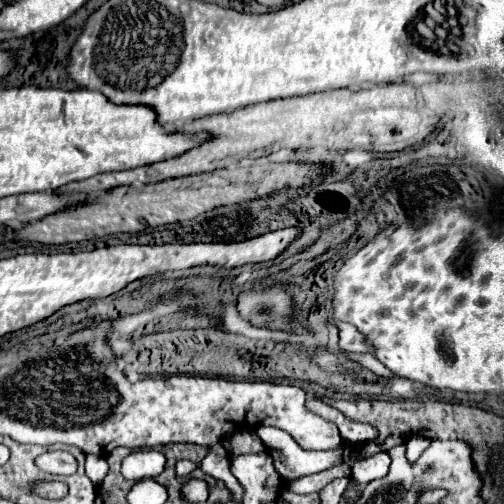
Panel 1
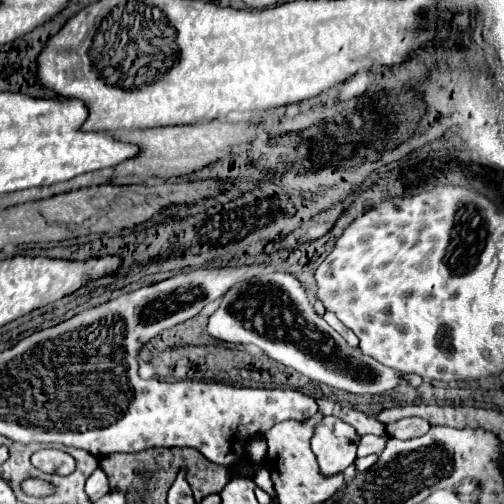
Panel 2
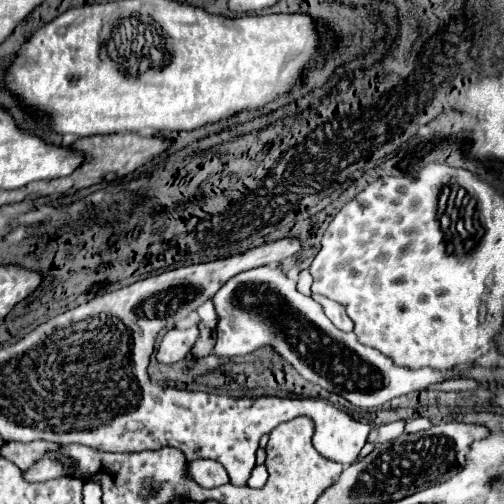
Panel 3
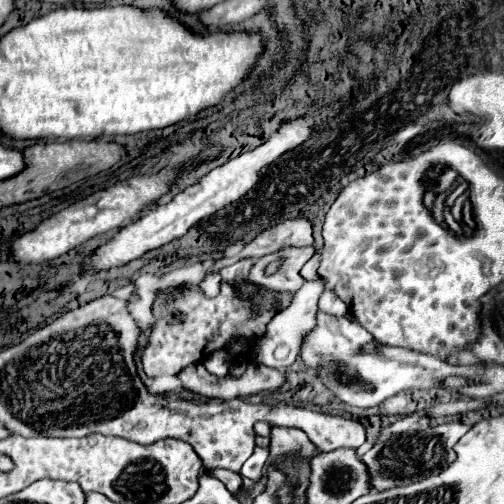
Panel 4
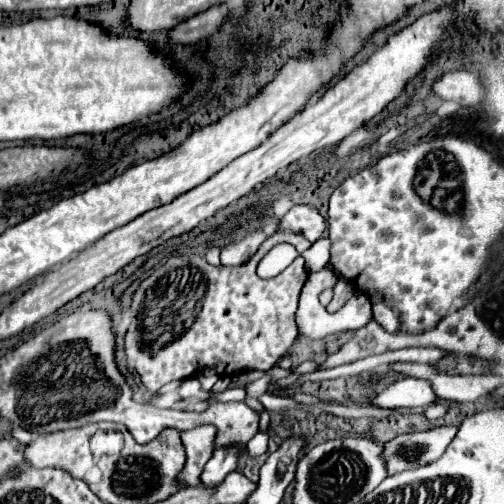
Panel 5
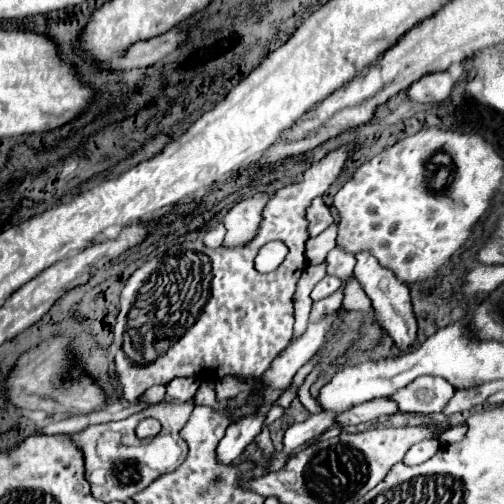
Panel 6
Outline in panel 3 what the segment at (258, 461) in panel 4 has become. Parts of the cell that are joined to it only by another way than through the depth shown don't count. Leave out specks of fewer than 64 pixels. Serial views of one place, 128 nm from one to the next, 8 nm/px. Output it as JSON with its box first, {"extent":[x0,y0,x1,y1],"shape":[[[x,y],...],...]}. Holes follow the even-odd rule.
{"extent":[248,464,268,488],"shape":[[[256,464],[254,466],[254,470],[252,470],[252,474],[250,474],[250,478],[248,478],[248,486],[258,486],[258,488],[262,488],[264,484],[266,484],[266,478],[268,478],[268,472],[266,472],[266,466],[264,464]]]}

